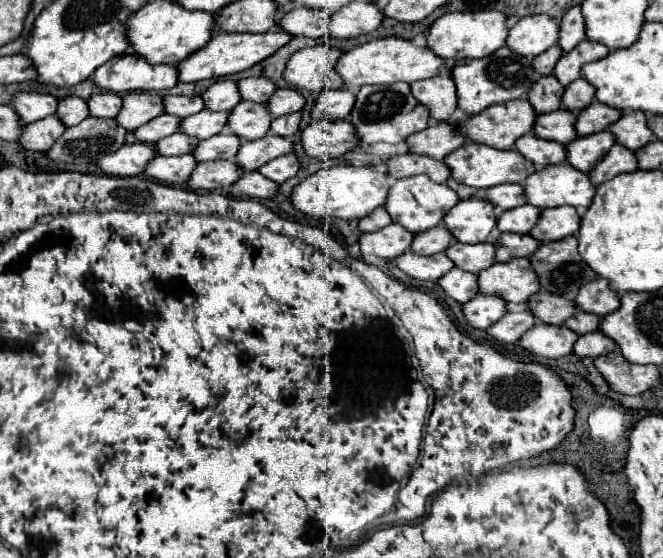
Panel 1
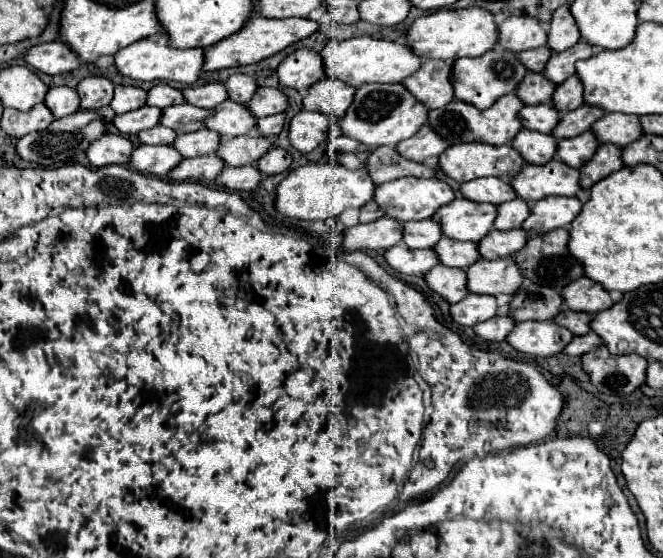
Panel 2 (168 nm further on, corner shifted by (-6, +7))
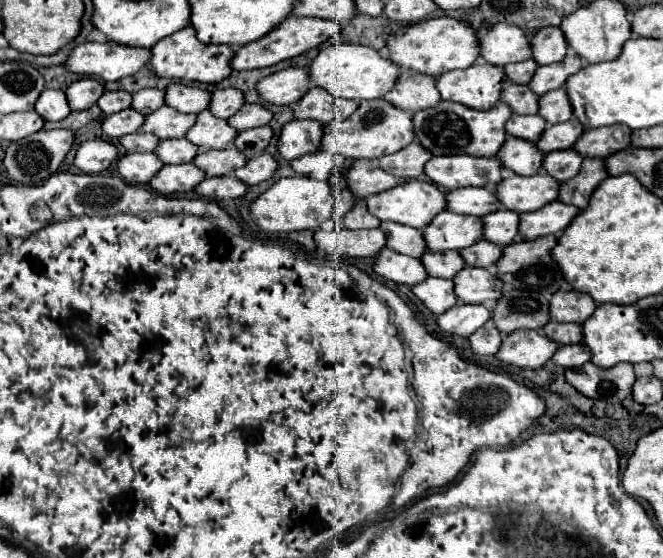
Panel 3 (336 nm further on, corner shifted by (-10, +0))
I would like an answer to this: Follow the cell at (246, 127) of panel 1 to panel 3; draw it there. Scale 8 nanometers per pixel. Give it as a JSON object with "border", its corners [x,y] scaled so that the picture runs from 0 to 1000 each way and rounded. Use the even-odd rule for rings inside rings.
{"border":[[[300,201],[297,219],[285,229],[282,251],[297,265],[342,265],[342,258],[357,244],[354,229],[348,229],[339,215],[318,208],[318,201]]]}

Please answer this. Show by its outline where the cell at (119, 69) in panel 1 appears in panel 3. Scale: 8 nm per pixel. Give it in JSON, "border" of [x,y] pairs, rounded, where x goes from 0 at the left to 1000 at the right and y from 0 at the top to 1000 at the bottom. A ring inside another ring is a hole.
{"border":[[[279,47],[273,57],[249,65],[240,79],[231,82],[231,104],[225,118],[246,140],[267,140],[267,143],[300,143],[309,151],[327,151],[348,133],[348,108],[354,100],[351,82],[345,79],[306,79],[294,65],[291,47]]]}

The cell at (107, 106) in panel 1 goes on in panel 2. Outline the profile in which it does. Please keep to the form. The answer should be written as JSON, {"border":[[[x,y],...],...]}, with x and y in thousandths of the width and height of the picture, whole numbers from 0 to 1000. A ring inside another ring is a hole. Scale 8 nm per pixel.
{"border":[[[128,138],[116,152],[122,174],[122,195],[152,195],[167,185],[173,152],[158,138]]]}

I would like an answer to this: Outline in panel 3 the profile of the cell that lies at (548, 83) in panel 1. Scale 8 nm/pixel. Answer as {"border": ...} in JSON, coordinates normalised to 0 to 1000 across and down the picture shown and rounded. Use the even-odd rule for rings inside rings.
{"border":[[[759,151],[756,179],[771,194],[774,204],[810,204],[813,172],[783,151]]]}

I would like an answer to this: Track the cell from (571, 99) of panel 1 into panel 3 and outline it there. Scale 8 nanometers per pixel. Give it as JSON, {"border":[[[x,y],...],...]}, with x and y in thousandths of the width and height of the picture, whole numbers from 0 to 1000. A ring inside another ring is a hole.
{"border":[[[837,161],[825,165],[813,176],[813,208],[825,222],[843,222],[855,219],[861,211],[861,186],[855,186],[855,165]]]}

